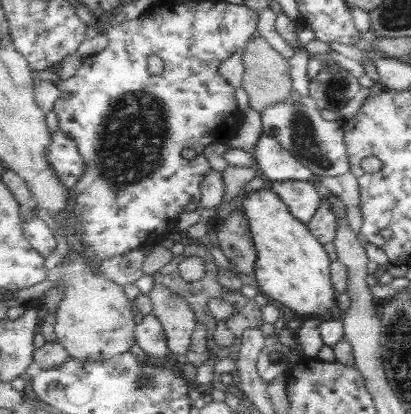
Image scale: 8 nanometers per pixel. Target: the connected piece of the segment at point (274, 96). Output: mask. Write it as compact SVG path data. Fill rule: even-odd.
M256 34L245 47L243 60L245 74L243 77L243 89L249 97L249 105L254 111L262 112L281 101L286 101L292 93L292 75L290 75L290 63L279 51L270 45L270 42L262 35Z

